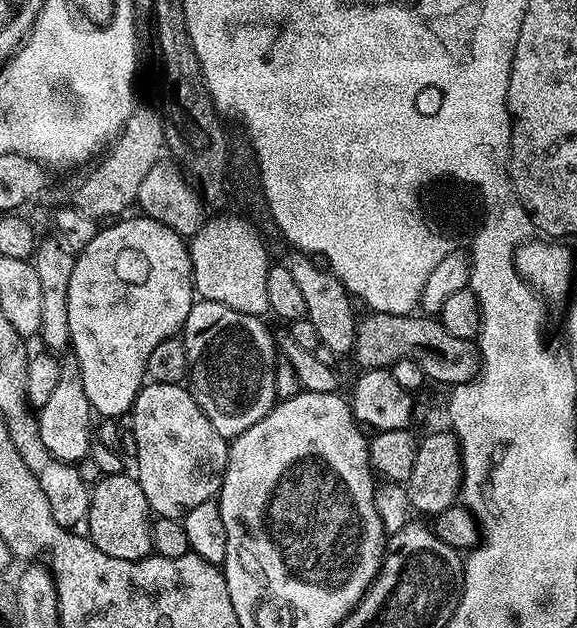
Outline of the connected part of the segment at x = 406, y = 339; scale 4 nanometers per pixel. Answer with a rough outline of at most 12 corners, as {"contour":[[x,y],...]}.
{"contour":[[367,313],[355,325],[363,369],[412,359],[428,380],[465,383],[477,351],[438,318]]}

